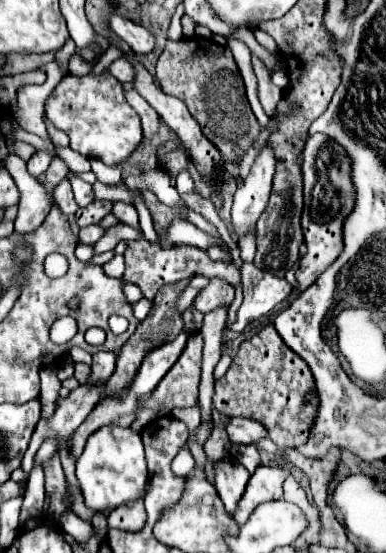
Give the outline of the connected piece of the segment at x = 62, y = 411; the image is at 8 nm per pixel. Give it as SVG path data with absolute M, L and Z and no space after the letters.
M79 386L79 388L75 388L71 394L69 394L69 398L59 398L57 400L57 410L55 410L55 414L53 414L53 418L49 420L49 422L45 422L45 420L41 420L39 424L37 424L37 428L35 428L35 432L33 432L33 438L31 438L31 444L29 444L29 448L27 448L27 452L25 454L29 454L29 456L35 456L35 452L39 450L39 446L41 446L41 442L45 442L45 440L53 440L53 438L57 438L59 436L59 440L57 440L57 448L59 448L59 454L61 454L61 462L63 462L63 470L65 470L65 476L67 476L67 482L69 482L69 488L71 488L71 494L73 494L73 504L69 506L69 510L71 512L75 512L79 518L83 518L83 520L91 520L91 510L87 510L87 506L83 504L83 498L81 498L81 492L79 492L79 486L77 486L77 478L75 478L75 462L73 462L73 458L69 456L69 448L67 448L67 438L77 430L77 426L89 416L89 410L93 410L93 406L97 406L97 398L101 398L101 386Z

